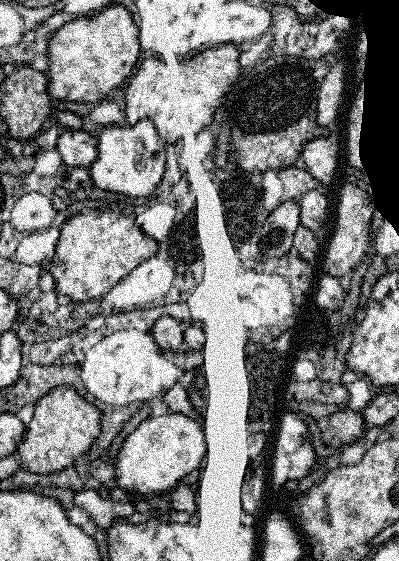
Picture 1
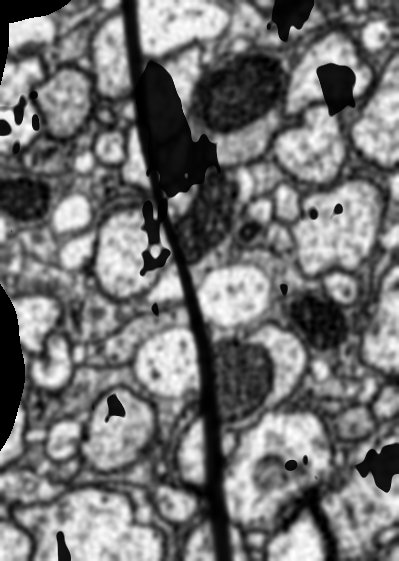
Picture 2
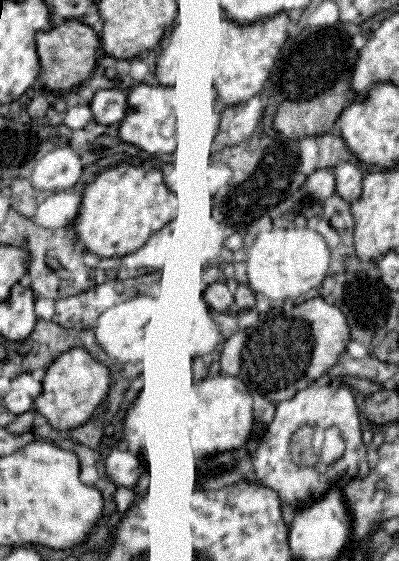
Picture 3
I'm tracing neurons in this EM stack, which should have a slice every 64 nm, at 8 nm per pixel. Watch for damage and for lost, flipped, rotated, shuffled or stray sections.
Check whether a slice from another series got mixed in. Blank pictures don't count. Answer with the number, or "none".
none

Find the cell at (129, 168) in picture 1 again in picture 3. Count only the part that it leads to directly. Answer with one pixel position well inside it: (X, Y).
(150, 107)

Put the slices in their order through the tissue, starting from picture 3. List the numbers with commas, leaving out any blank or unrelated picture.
3, 2, 1

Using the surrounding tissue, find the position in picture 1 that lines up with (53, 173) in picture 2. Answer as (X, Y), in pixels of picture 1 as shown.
(13, 168)

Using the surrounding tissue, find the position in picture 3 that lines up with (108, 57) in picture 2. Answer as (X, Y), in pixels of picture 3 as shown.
(119, 19)

